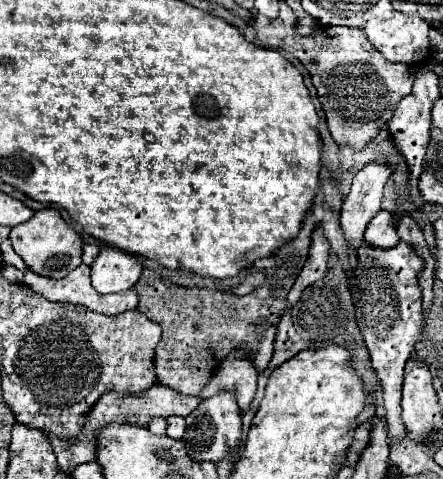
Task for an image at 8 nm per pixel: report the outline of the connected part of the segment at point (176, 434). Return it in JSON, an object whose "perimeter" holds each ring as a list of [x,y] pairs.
{"perimeter":[[[170,416],[168,420],[168,428],[166,428],[166,434],[170,436],[170,438],[176,438],[176,440],[180,440],[182,438],[182,434],[184,434],[184,418],[180,418],[180,416]]]}

